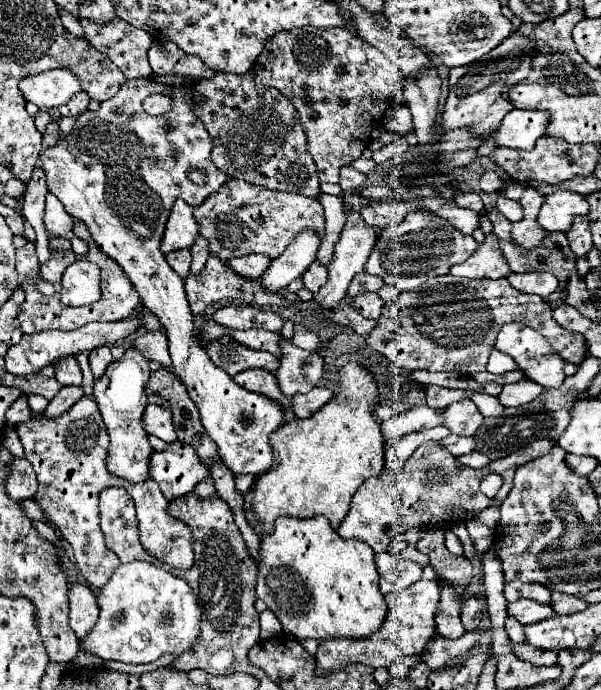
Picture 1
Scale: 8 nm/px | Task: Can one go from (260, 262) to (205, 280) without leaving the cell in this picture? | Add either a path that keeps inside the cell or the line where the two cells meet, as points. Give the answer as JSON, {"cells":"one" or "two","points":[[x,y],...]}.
{"cells":"two","points":[[227,262],[227,264],[236,273],[238,273],[238,275],[241,275],[242,277],[248,279],[260,278]]}

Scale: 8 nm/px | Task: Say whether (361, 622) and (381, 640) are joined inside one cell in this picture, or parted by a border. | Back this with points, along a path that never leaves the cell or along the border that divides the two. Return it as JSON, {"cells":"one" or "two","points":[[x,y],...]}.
{"cells":"two","points":[[320,642],[327,641],[328,639],[346,638],[358,640],[369,637],[380,628],[380,625],[382,625],[386,618],[387,603],[385,596]]}

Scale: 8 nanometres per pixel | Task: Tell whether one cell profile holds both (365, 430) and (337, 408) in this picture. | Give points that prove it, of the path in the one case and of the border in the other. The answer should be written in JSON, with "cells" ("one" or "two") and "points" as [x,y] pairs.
{"cells":"one","points":[[351,421]]}

